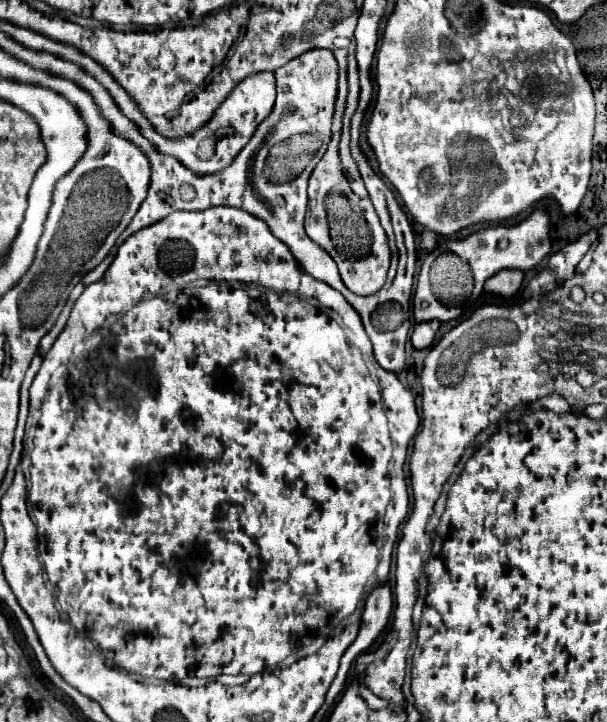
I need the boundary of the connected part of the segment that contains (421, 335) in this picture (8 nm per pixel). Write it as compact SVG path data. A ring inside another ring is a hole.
M431 320L431 322L423 322L423 324L417 324L413 334L411 334L411 344L415 350L423 350L423 348L429 348L433 344L433 338L435 338L435 332L439 330L439 322L437 320Z

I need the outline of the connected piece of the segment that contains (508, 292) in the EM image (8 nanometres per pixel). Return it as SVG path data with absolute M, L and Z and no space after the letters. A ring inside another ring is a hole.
M503 270L503 272L491 276L485 282L485 292L487 294L497 294L497 296L503 296L505 300L509 300L509 298L513 298L517 294L521 282L523 282L523 272Z

